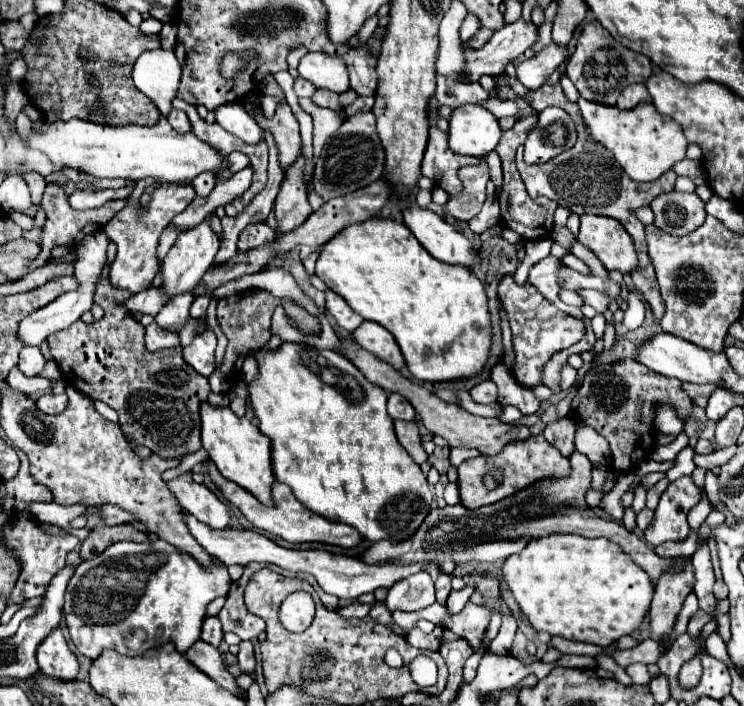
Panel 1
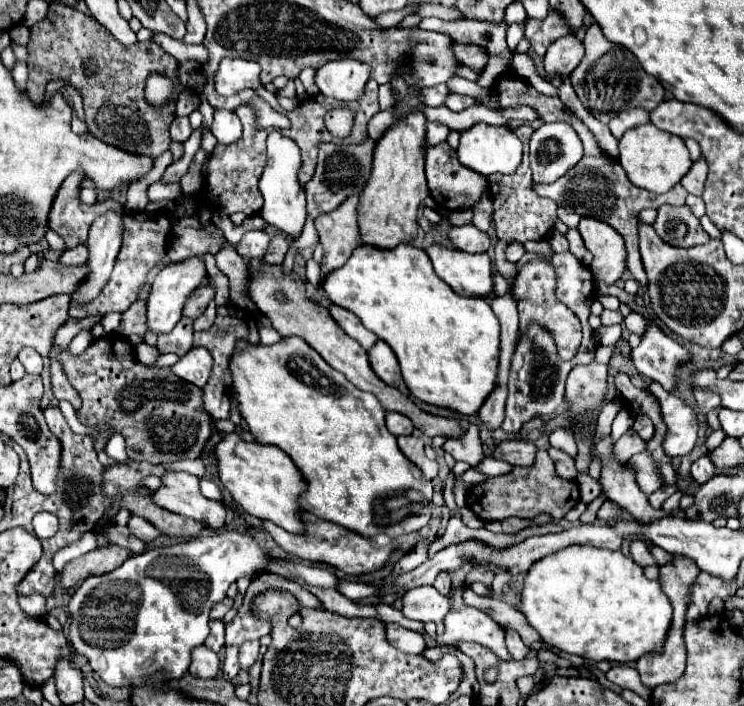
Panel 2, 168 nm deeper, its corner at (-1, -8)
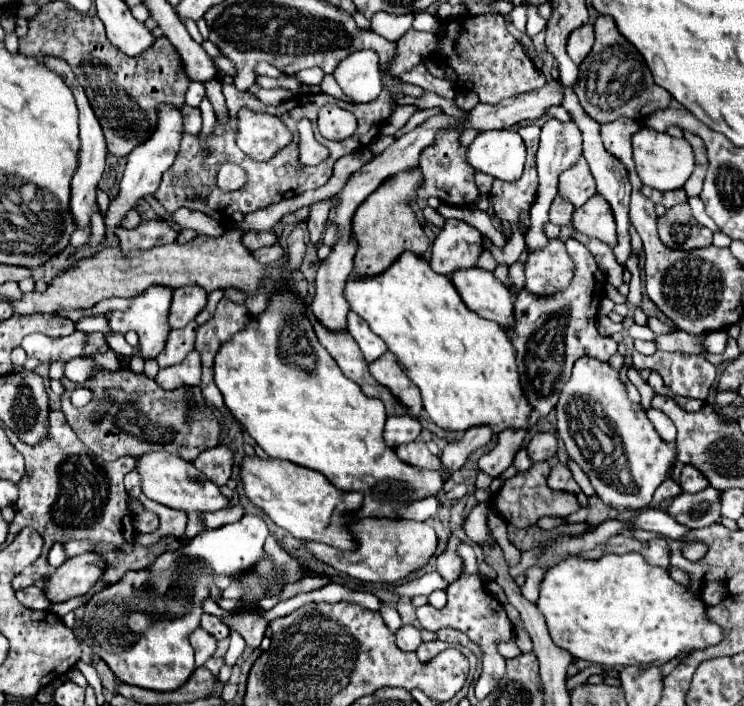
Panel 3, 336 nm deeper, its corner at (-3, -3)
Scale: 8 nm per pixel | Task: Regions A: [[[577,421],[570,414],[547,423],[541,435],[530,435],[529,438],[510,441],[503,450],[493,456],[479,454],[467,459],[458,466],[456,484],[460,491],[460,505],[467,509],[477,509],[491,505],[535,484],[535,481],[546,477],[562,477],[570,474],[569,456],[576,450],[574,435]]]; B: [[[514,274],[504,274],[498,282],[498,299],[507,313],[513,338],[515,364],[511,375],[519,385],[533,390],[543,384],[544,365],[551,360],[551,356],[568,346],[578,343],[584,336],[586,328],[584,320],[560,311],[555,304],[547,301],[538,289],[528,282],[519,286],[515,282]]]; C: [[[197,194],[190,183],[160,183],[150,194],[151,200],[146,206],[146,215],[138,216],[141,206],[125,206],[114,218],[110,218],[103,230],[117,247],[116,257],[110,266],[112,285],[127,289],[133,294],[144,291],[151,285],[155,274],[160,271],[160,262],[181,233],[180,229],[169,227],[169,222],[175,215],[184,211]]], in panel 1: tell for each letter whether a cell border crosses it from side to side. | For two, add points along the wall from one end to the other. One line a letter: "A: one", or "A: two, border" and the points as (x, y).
A: two, border (541, 434), (554, 446), (568, 458)
B: one
C: two, border (167, 225), (160, 233), (155, 248), (159, 262)

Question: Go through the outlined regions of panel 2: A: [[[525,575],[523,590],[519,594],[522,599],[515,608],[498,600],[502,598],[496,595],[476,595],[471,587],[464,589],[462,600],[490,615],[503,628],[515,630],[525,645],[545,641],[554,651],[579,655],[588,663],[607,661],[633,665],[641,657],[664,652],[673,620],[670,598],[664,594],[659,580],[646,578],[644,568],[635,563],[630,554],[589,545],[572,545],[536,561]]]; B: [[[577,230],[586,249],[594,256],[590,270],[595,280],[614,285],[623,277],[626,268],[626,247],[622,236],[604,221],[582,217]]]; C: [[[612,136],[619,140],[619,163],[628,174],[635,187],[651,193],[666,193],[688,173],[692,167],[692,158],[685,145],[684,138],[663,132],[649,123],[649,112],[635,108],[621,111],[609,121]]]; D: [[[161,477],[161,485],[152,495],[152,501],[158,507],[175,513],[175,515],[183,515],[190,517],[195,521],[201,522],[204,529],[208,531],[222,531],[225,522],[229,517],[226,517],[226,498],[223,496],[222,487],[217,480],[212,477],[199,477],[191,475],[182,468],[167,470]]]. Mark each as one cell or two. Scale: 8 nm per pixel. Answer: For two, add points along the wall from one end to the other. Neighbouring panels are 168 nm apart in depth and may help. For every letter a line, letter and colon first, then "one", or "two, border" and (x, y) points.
A: two, border (518, 606), (529, 624), (543, 640)
B: one
C: two, border (648, 123), (630, 128), (619, 140)
D: two, border (199, 479), (200, 491), (206, 497), (224, 501)

